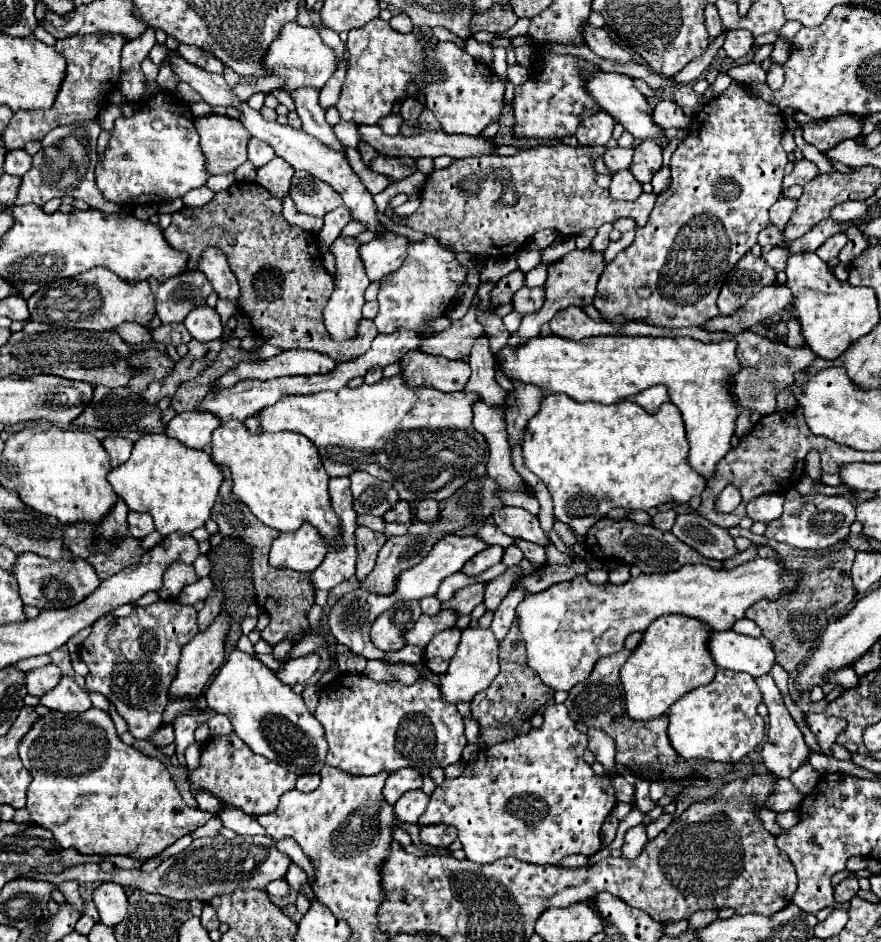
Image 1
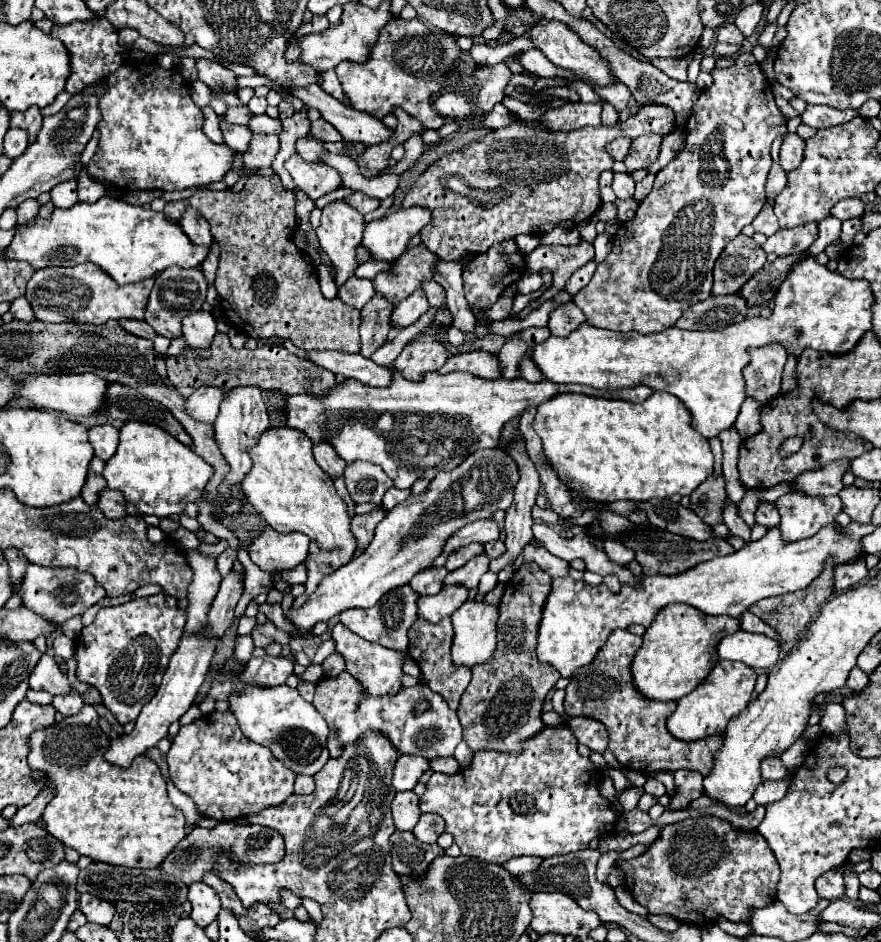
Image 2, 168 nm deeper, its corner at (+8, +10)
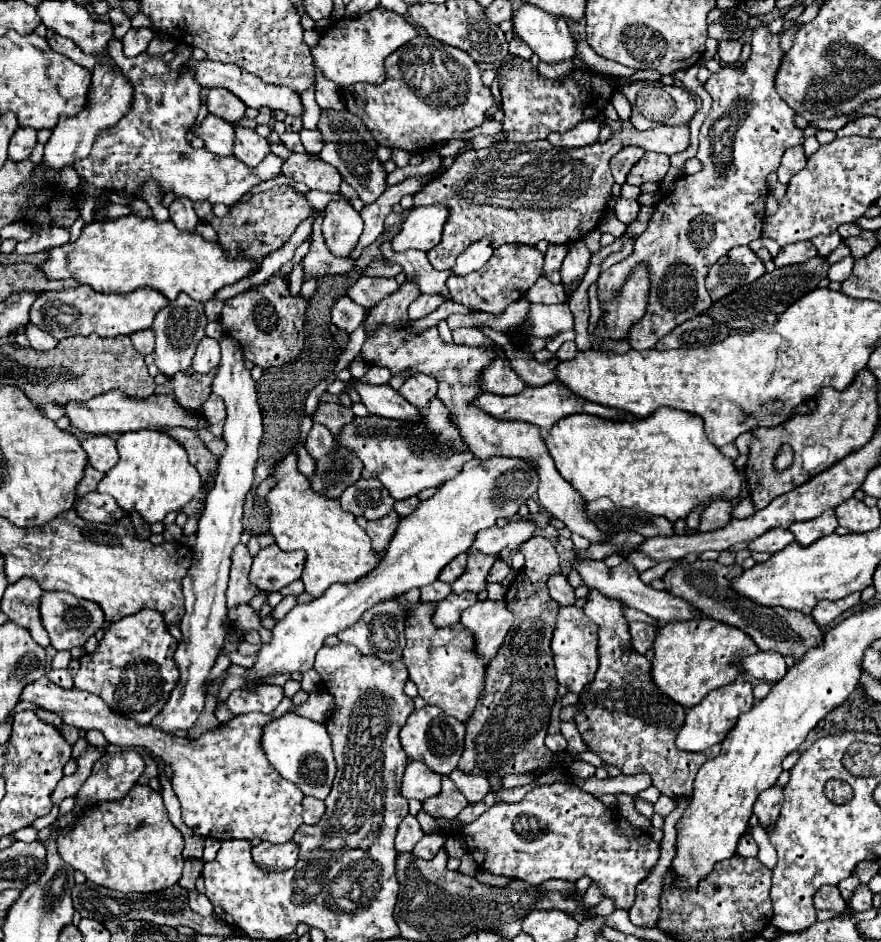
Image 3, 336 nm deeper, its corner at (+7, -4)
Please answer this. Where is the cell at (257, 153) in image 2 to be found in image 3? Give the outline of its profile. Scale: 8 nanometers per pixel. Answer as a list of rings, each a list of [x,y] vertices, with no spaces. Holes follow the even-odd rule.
[[[235,126],[233,134],[233,156],[249,166],[257,166],[265,154],[269,154],[269,140],[259,136],[253,128]]]

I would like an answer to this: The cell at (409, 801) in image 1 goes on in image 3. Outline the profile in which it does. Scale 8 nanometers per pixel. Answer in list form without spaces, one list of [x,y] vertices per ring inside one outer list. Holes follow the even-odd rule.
[[[407,816],[399,830],[397,830],[397,838],[395,838],[395,848],[397,852],[411,852],[413,846],[423,838],[423,830],[419,826],[419,822],[415,820],[415,816]]]

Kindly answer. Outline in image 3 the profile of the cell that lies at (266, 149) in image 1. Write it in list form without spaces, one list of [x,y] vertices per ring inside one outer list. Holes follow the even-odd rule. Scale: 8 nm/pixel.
[[[207,116],[203,122],[199,122],[199,126],[193,124],[191,130],[197,134],[197,138],[203,140],[209,152],[219,156],[233,154],[233,124],[217,116]]]

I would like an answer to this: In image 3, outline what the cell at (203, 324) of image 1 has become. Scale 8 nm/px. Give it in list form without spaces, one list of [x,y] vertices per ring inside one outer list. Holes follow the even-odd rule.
[[[213,338],[201,340],[191,368],[199,374],[207,374],[207,372],[213,372],[217,366],[219,366],[219,342]]]

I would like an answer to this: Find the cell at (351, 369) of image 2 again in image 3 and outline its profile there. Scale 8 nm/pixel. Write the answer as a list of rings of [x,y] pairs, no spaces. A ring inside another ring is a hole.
[[[355,384],[355,390],[361,394],[361,402],[373,416],[401,420],[407,424],[421,422],[419,408],[413,408],[403,396],[397,396],[397,390],[391,390],[387,384],[383,386]]]

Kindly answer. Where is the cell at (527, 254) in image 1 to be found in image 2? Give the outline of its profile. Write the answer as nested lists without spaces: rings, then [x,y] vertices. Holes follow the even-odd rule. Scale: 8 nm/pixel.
[[[554,228],[552,232],[540,236],[540,244],[576,244],[576,242],[580,242],[580,234],[576,228],[572,230]]]

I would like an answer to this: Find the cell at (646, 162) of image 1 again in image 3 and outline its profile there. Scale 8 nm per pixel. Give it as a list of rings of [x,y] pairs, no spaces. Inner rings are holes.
[[[645,152],[645,156],[627,174],[627,184],[641,186],[645,182],[661,182],[665,178],[669,166],[671,166],[669,156]]]

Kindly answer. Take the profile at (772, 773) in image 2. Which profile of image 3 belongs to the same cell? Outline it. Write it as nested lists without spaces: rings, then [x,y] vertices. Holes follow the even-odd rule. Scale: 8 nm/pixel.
[[[771,786],[769,790],[761,792],[761,796],[755,802],[755,816],[759,818],[759,826],[763,830],[773,828],[779,818],[779,808],[781,808],[781,788]]]

